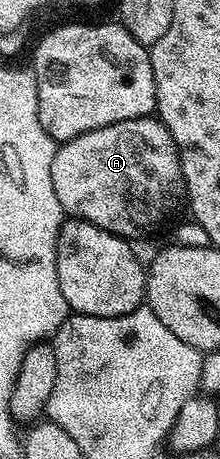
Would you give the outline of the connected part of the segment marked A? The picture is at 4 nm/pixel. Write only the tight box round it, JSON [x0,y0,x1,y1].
[53,116,185,240]

